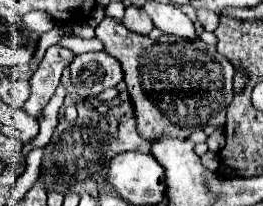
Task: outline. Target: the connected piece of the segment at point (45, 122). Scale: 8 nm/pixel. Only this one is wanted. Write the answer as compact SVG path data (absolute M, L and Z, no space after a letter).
M59 85L57 91L55 91L55 95L53 95L53 99L47 103L47 107L43 109L43 113L41 113L39 119L37 119L39 125L41 125L37 139L35 139L33 143L29 143L29 145L23 145L23 147L25 147L25 155L27 155L31 149L35 149L35 147L45 147L45 145L49 143L49 139L51 139L55 127L57 127L57 115L59 115L59 109L61 109L63 101L65 101L65 95L67 95L67 89L65 89L63 85Z

